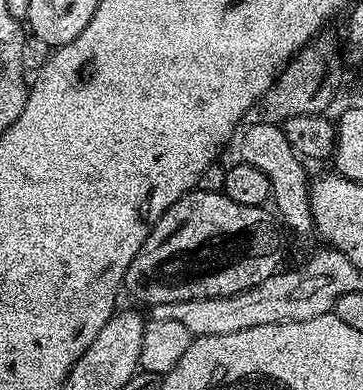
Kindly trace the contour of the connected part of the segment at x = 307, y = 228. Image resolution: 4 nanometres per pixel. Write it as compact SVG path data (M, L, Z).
M255 123L249 124L246 129L239 144L240 161L267 174L272 182L271 202L282 225L299 236L309 232L311 234L314 231L309 202L311 180L310 177L307 178L302 157L297 155L287 140L284 127L271 123Z

